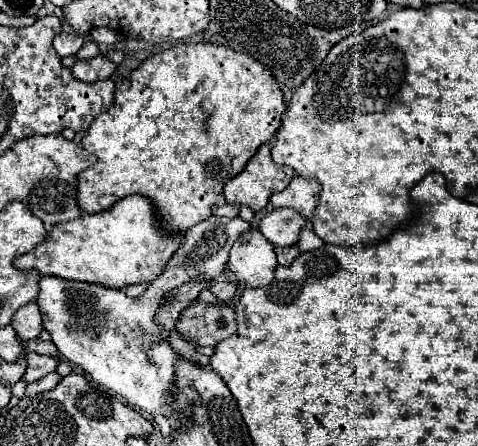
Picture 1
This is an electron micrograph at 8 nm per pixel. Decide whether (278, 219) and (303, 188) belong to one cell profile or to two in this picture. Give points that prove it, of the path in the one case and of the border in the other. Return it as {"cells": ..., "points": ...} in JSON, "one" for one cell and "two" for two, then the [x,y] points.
{"cells":"two","points":[[275,208],[289,207],[297,209],[298,211],[300,211],[302,215],[304,215],[305,220],[309,222]]}

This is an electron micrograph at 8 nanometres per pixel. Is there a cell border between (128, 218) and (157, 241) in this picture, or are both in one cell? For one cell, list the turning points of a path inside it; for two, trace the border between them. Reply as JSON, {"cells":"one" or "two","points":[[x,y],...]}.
{"cells":"one","points":[[125,225]]}

